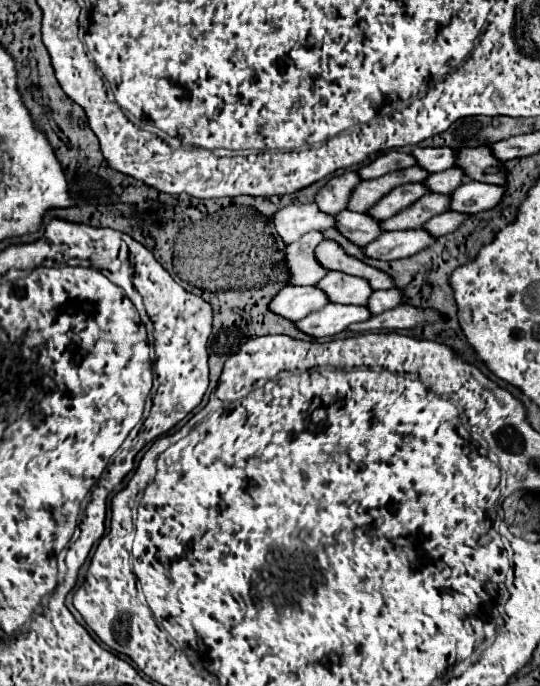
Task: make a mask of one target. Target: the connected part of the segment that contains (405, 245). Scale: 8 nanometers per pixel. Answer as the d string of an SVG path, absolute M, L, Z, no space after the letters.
M422 228L402 230L402 232L382 232L376 240L366 244L362 250L366 258L400 260L400 258L408 258L414 252L420 252L432 240L434 236L430 236Z

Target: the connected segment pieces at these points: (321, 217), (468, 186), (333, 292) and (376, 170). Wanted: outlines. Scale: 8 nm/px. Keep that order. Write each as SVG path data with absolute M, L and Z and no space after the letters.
M290 204L272 214L272 224L276 228L278 238L284 244L296 242L302 234L310 230L324 230L334 226L334 218L330 214L318 212L316 204Z
M474 180L460 184L452 196L450 196L450 210L464 212L464 214L478 214L486 208L492 208L492 204L498 204L502 200L502 186L490 186L490 184L478 184Z
M328 272L316 288L322 290L332 304L366 304L372 294L372 288L362 278L346 276L344 272Z
M392 150L392 152L388 152L388 154L376 156L368 166L358 168L356 172L358 172L358 176L360 176L362 180L370 180L370 178L384 176L384 174L388 174L388 172L394 172L394 170L410 168L410 166L414 166L414 160L410 160L410 154Z

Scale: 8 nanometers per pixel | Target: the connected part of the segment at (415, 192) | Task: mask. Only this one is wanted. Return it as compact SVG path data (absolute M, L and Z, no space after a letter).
M420 184L396 186L392 192L382 196L378 200L378 204L374 204L370 210L366 210L366 214L374 220L386 220L386 218L398 214L402 208L406 208L406 204L412 204L414 200L418 200L418 196L424 196L424 194L426 194L426 190Z

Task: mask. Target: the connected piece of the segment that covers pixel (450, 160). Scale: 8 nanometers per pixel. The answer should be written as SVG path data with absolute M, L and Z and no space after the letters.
M414 148L410 152L416 164L426 172L442 172L454 166L454 150L452 148Z

